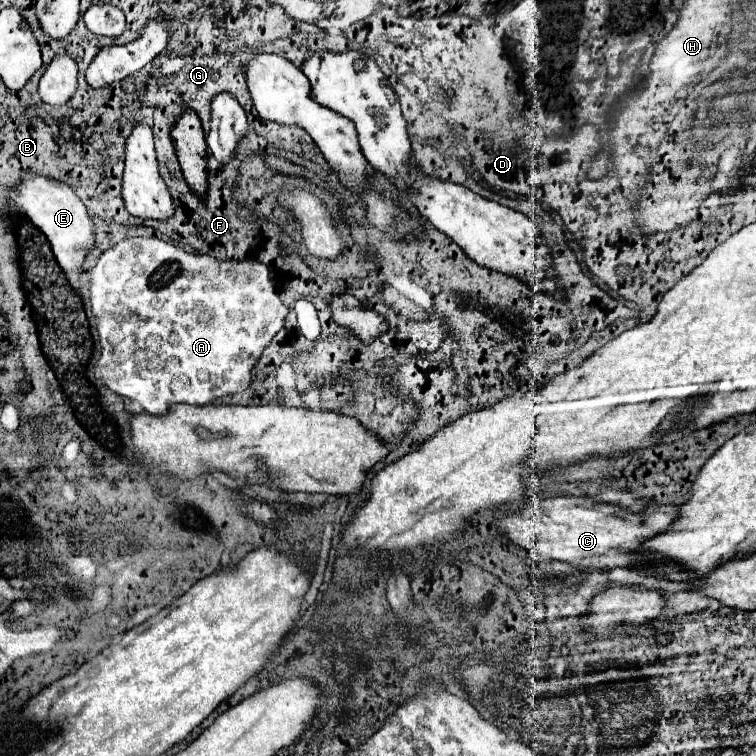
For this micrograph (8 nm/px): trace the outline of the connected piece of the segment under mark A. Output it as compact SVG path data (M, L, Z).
M125 238L117 242L113 248L101 254L93 270L89 272L89 296L91 296L91 308L97 320L97 330L101 336L101 356L95 366L95 376L113 392L117 392L123 398L129 400L139 400L143 410L147 414L165 414L167 408L175 402L185 402L185 404L209 404L215 398L233 394L233 392L243 392L251 384L251 370L255 362L259 360L263 348L269 344L269 340L283 328L283 320L289 312L287 306L279 300L275 282L271 278L271 272L265 264L255 262L255 260L241 260L241 262L229 262L229 260L217 260L213 256L195 256L189 254L169 242L163 242L159 238Z

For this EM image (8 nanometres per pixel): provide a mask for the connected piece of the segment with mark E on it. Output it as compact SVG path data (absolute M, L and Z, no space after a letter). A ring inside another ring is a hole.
M27 172L23 180L9 186L9 196L23 210L23 214L47 236L63 272L77 272L85 260L85 254L93 248L95 236L87 208L75 196L75 192L59 180L37 176L37 172Z

